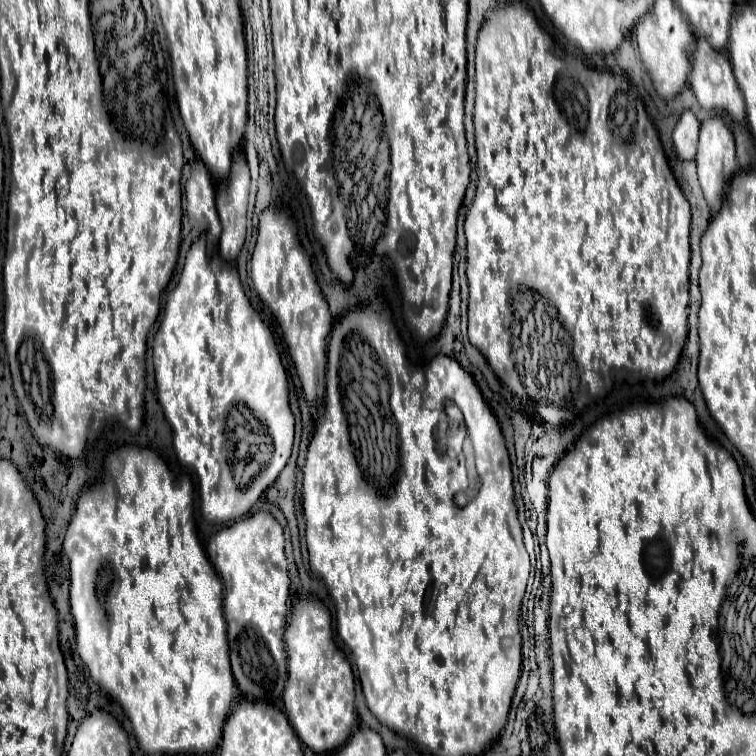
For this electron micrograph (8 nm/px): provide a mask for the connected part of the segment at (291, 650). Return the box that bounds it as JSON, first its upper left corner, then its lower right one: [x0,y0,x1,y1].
[283,599,355,753]

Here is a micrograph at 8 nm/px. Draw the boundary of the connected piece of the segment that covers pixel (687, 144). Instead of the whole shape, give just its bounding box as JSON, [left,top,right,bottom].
[673,111,699,161]

